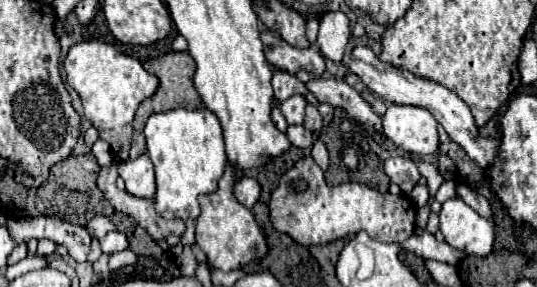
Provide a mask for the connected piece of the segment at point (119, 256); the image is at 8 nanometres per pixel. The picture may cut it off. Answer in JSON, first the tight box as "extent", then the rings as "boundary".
{"extent":[109,248,137,270],"boundary":[[[127,248],[127,250],[117,252],[109,258],[109,270],[119,270],[119,268],[125,268],[125,266],[131,266],[135,260],[137,260],[137,256]]]}

